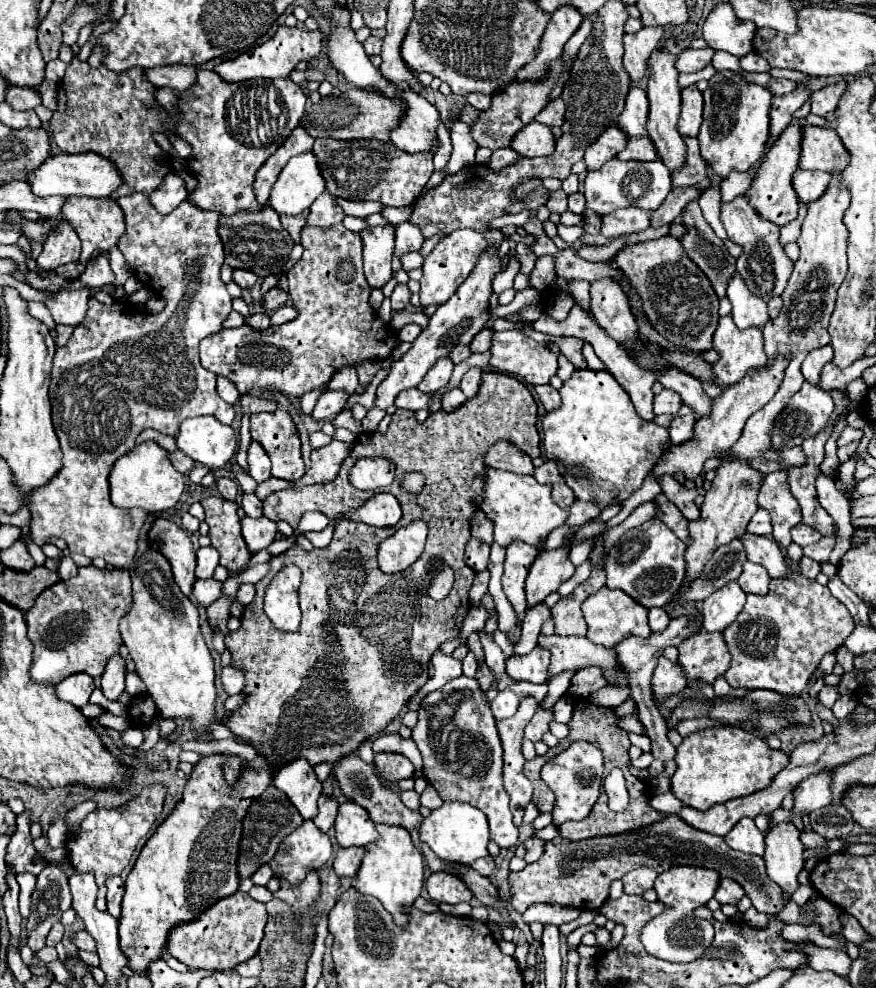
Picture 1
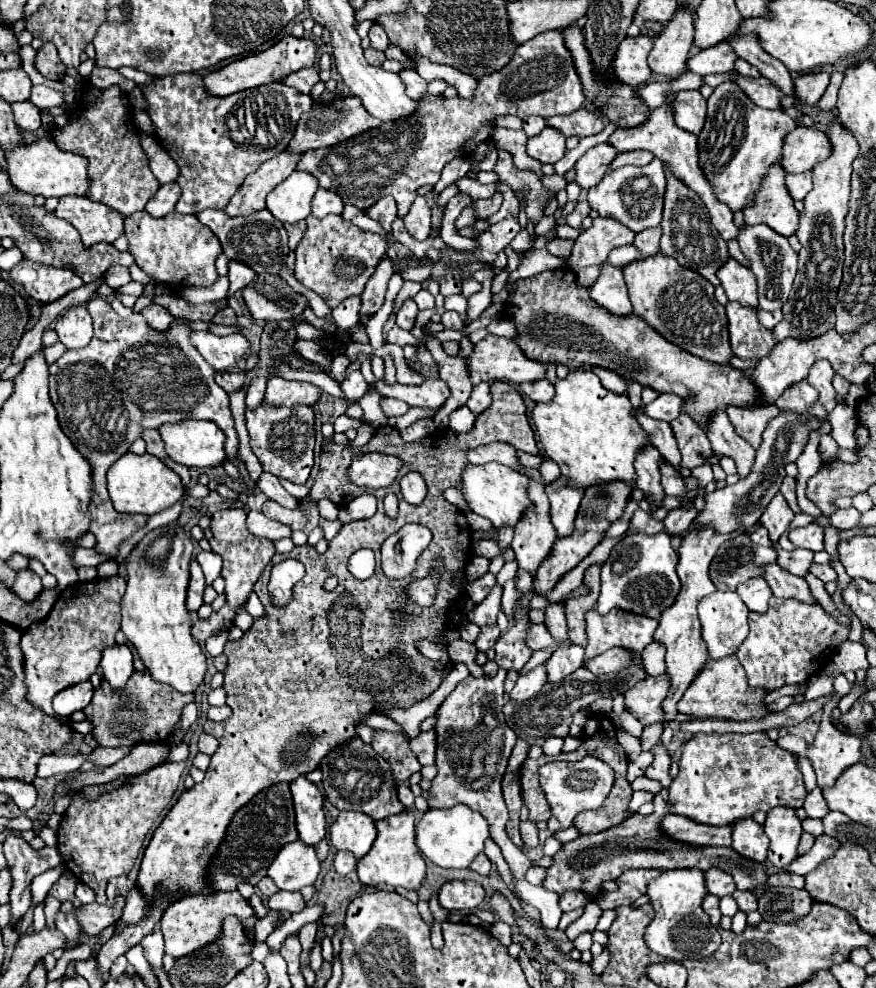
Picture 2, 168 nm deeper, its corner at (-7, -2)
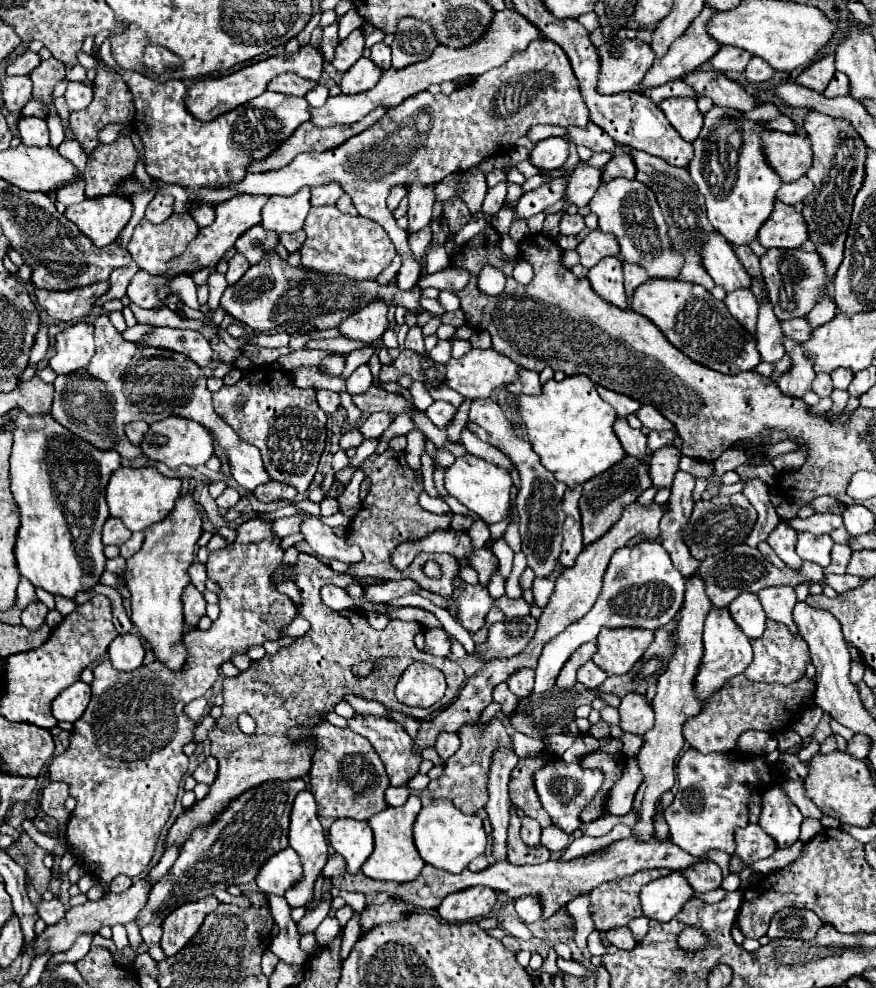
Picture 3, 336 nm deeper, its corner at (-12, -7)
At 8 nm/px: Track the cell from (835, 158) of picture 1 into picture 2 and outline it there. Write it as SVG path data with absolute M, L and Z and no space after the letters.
M796 127L784 137L784 157L780 161L786 173L804 173L814 163L826 159L830 153L830 141L824 131L814 127Z

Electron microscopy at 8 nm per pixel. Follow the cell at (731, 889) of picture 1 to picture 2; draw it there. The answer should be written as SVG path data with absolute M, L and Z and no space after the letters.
M714 867L704 871L704 881L706 881L708 893L718 895L718 897L732 895L732 893L736 891L734 881L732 881L732 875L730 875L730 873L724 873L724 871L720 871L720 869L714 869Z

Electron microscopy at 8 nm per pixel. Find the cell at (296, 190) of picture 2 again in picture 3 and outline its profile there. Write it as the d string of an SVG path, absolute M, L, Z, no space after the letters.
M303 186L293 196L271 196L265 208L261 210L261 216L263 216L261 226L277 234L283 234L283 232L293 234L301 230L311 208L309 198L311 198L309 186Z

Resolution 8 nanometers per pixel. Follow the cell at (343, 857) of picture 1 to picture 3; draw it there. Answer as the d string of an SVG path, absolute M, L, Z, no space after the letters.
M331 854L323 868L323 876L333 878L333 876L341 876L341 874L345 874L345 860L339 854Z

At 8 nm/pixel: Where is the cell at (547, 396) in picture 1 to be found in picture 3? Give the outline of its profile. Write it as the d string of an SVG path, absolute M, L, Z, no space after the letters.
M521 370L521 378L519 378L517 382L507 384L507 390L519 396L519 394L539 394L543 388L541 388L539 374L537 374L537 372Z

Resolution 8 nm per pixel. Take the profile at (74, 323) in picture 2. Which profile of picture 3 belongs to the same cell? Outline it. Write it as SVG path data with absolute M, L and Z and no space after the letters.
M79 320L69 324L55 336L57 354L49 360L49 366L57 374L69 374L79 368L85 368L91 354L95 352L93 344L93 324Z

